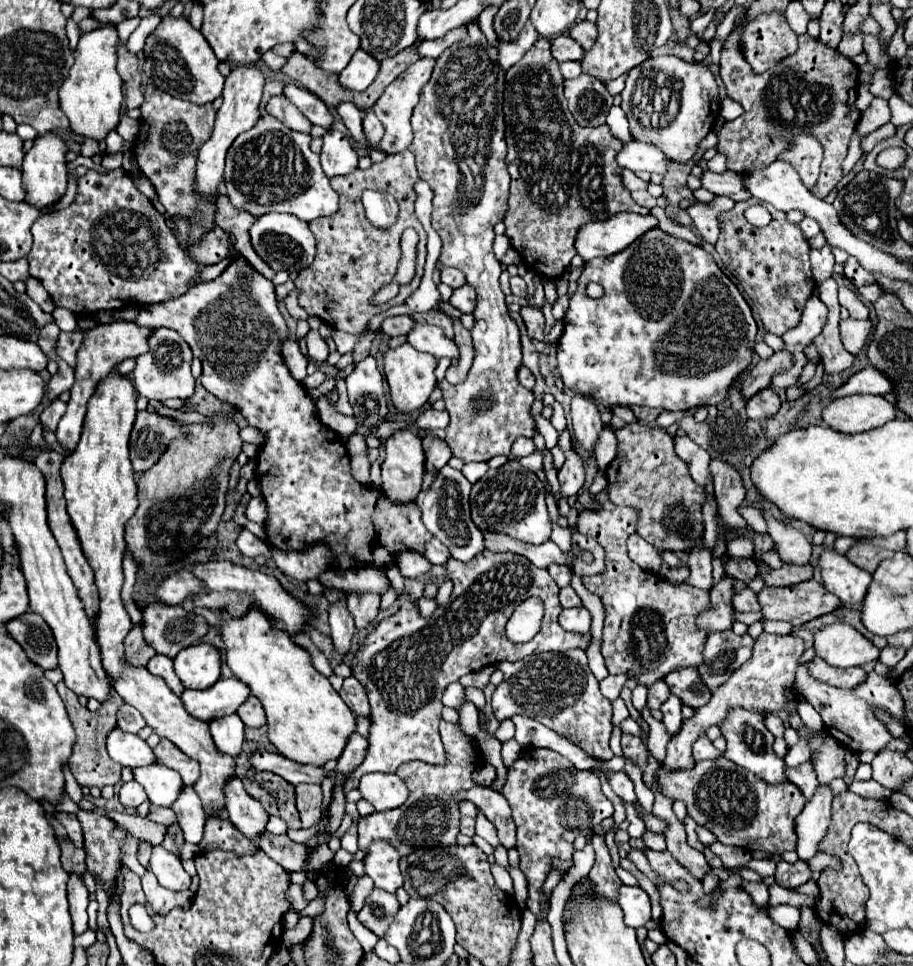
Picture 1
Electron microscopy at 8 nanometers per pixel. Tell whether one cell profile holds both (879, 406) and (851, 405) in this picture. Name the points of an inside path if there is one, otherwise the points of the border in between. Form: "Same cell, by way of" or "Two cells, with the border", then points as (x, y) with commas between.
Same cell, by way of (865, 407)

